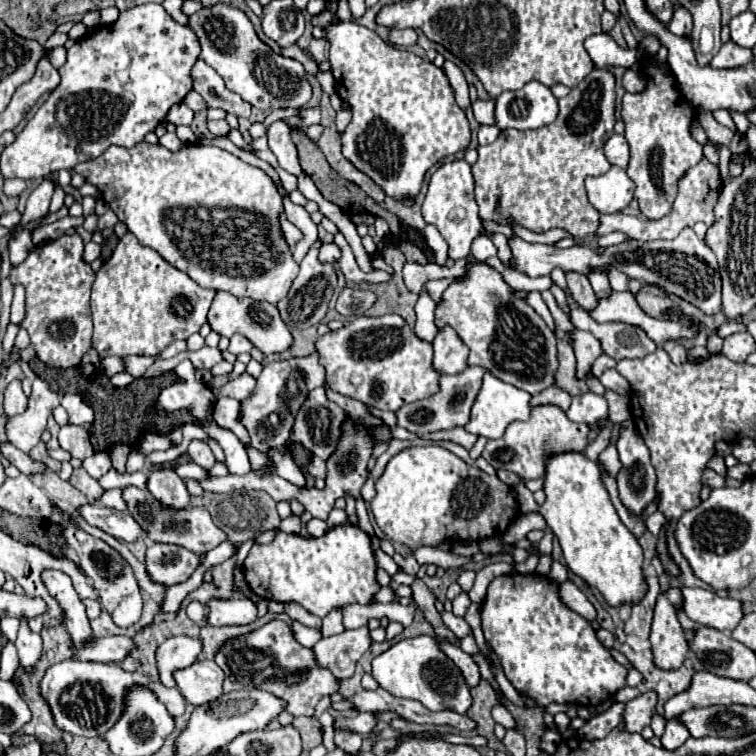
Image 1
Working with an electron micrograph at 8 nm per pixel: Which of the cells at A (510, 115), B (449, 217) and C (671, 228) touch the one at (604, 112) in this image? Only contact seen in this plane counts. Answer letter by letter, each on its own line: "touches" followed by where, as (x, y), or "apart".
A: touches (537, 127)
B: touches (473, 194)
C: touches (596, 226)

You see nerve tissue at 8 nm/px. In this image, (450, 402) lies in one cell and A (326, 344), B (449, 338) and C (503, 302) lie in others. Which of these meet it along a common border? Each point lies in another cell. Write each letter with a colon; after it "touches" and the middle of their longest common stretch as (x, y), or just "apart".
A: touches (422, 399)
B: touches (455, 373)
C: touches (479, 365)

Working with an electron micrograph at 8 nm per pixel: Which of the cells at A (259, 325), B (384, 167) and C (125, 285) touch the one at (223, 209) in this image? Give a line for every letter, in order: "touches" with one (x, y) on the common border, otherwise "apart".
A: touches (245, 296)
B: apart
C: touches (170, 263)

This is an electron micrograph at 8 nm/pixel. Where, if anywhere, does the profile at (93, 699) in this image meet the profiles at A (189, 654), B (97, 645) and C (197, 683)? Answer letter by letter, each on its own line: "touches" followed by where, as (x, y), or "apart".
A: touches (164, 684)
B: touches (95, 661)
C: touches (182, 695)

